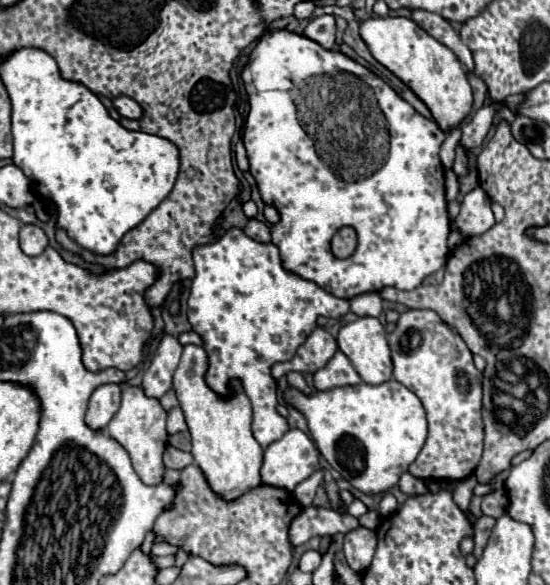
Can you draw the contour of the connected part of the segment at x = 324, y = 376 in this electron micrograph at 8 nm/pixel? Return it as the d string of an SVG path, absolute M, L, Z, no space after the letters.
M341 351L335 353L335 357L313 375L315 389L329 391L331 387L343 387L343 385L357 385L361 381L359 373L351 365L349 359Z

